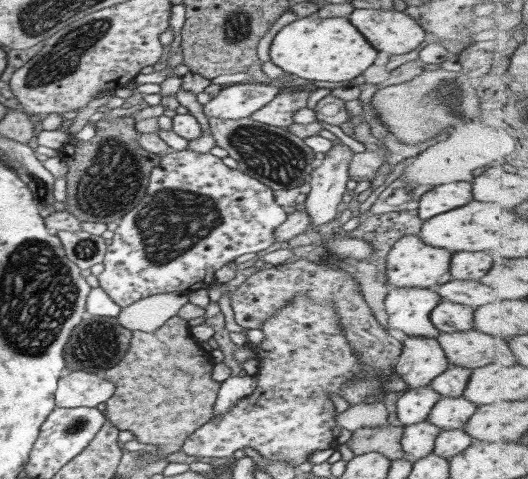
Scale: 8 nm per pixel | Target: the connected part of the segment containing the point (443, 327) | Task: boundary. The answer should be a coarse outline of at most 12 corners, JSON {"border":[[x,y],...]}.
{"border":[[439,302],[429,320],[439,332],[473,328],[473,308]]}

